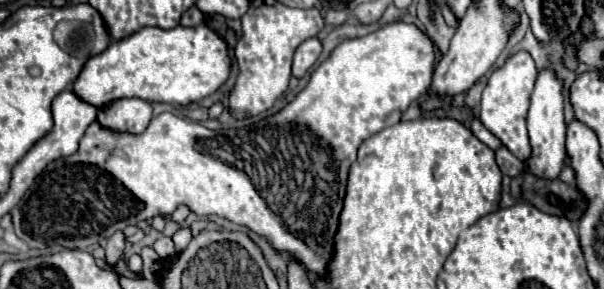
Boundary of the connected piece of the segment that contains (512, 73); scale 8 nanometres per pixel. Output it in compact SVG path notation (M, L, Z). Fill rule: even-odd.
M517 52L511 58L507 58L503 68L491 74L481 100L481 124L491 134L495 134L519 160L527 160L531 154L525 116L529 110L529 96L533 92L535 78L537 78L537 68L533 58L527 52Z

